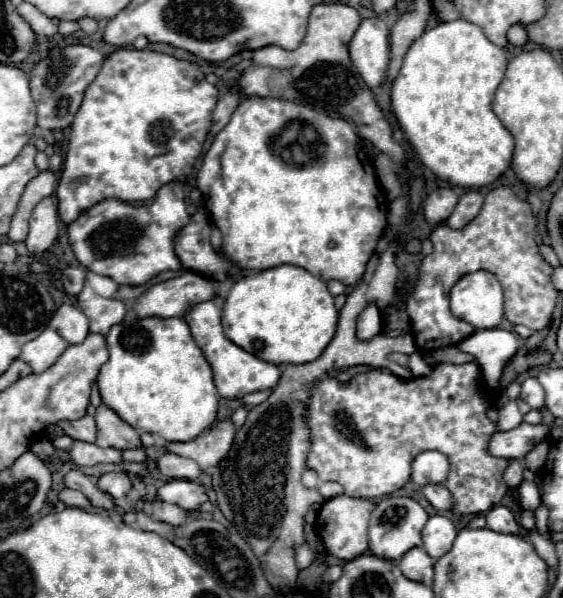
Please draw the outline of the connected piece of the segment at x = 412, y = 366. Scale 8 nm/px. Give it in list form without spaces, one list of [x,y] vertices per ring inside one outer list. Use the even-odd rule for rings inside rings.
[[[412,353],[408,357],[408,369],[412,371],[414,377],[422,377],[422,375],[428,375],[432,371],[432,367],[424,361],[424,357],[420,353]]]

